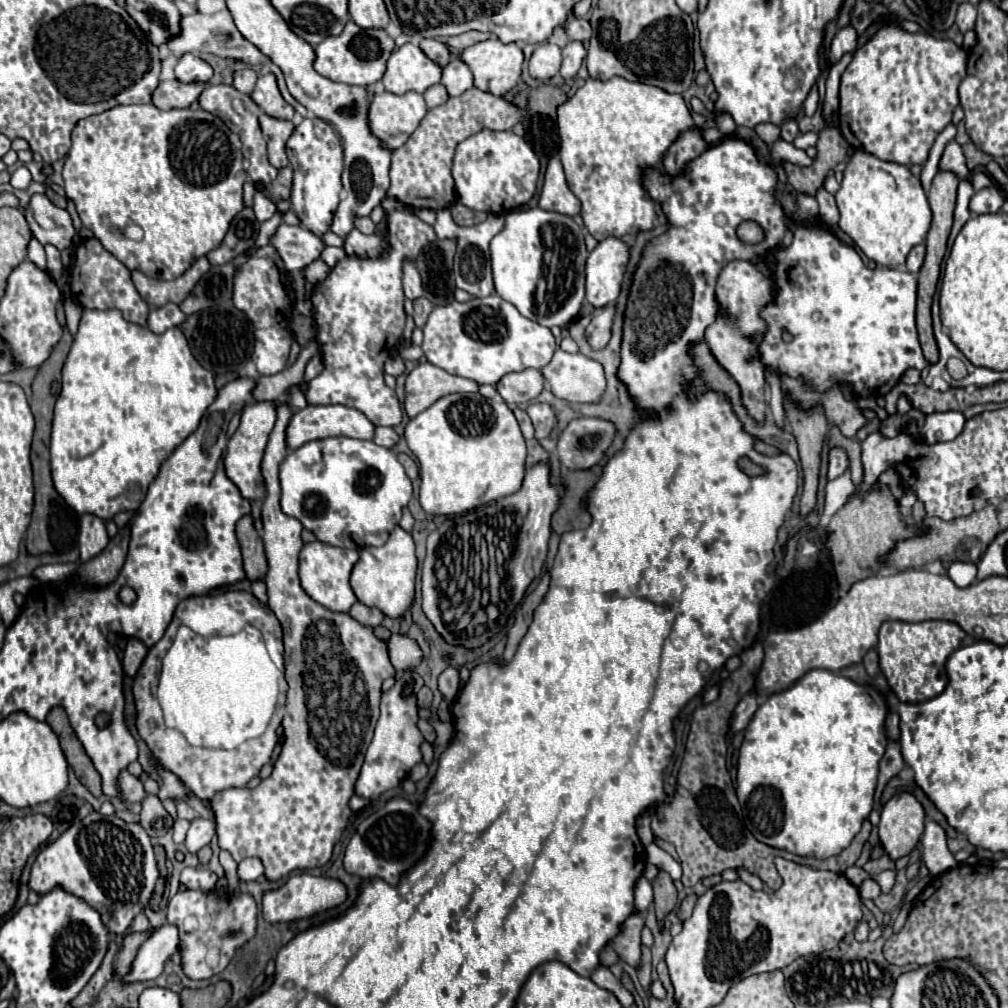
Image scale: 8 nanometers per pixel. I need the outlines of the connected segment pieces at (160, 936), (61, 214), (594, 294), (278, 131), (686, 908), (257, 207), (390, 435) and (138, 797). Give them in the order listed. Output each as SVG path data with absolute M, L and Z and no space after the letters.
M164 924L160 926L152 938L148 938L132 966L130 966L130 972L126 976L120 978L122 984L130 984L130 982L146 982L146 980L154 980L162 974L164 970L164 962L178 950L178 930L170 924Z
M34 194L30 198L30 204L24 208L24 216L32 230L32 236L38 238L44 246L52 244L58 250L72 246L76 230L72 226L70 214L54 206L46 198L46 194Z
M606 238L586 260L586 300L594 308L604 308L620 294L620 282L628 264L628 248L618 238Z
M260 114L260 128L264 134L264 140L268 142L268 160L274 168L284 168L288 166L288 158L286 158L286 140L290 138L294 124L288 120L278 120L272 118L268 114Z
M690 894L690 896L686 896L686 898L682 900L680 910L678 910L678 916L680 916L680 920L682 920L682 922L684 922L684 920L688 920L688 918L692 916L692 910L694 910L696 900L698 900L698 896L696 896L696 894Z
M256 192L254 194L254 214L256 214L256 220L258 222L266 222L266 216L268 216L266 206L274 206L274 202L266 194Z
M378 426L376 432L374 432L374 438L372 438L376 444L384 446L384 448L392 448L396 442L398 442L398 434L392 430L392 428L384 428L384 426Z
M122 770L120 776L118 776L118 792L128 804L142 802L144 796L146 796L146 792L142 788L142 782L138 778L134 778L128 770Z

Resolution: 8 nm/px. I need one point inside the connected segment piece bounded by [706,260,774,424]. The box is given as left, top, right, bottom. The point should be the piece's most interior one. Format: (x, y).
(743, 291)

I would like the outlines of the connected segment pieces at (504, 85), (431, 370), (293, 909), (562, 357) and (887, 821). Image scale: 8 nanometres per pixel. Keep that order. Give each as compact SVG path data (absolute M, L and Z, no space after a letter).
M496 38L462 50L460 60L472 70L474 86L494 96L510 92L522 72L524 54L518 44L502 44Z
M422 362L406 378L404 410L408 418L414 418L438 398L452 392L478 392L478 384L474 384L474 380L452 376L434 364Z
M296 874L280 888L270 890L268 896L274 896L274 922L284 922L308 918L342 904L346 900L346 888L332 878Z
M556 348L552 362L542 368L542 376L550 384L552 394L556 398L562 398L562 400L568 400L568 402L594 402L606 390L606 378L604 378L602 366L596 360L582 356L580 352L568 354L568 352Z
M908 792L894 794L880 812L880 842L892 860L912 852L924 832L924 808Z

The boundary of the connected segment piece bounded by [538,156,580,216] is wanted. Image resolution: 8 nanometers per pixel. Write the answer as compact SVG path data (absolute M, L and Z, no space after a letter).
M556 156L548 160L538 206L542 210L554 210L554 212L568 214L568 216L576 216L580 212L580 200L568 188L562 164Z

